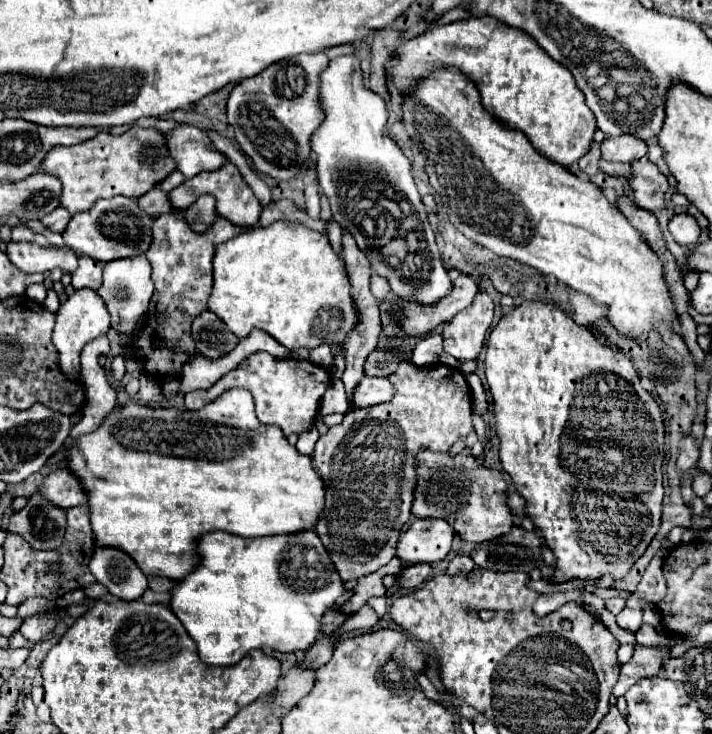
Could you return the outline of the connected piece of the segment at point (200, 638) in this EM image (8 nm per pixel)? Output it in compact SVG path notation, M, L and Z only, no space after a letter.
M313 530L267 538L241 538L229 532L209 532L201 538L199 552L201 564L197 570L171 590L171 610L195 640L199 658L211 666L233 666L249 650L275 650L287 654L311 648L321 636L325 612L347 594L345 582L341 582L337 568Z

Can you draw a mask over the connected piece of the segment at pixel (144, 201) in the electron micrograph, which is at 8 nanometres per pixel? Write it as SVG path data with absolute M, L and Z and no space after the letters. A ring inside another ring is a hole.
M159 186L143 194L143 198L137 200L137 206L141 206L141 210L145 210L147 214L165 214L171 210L167 194Z

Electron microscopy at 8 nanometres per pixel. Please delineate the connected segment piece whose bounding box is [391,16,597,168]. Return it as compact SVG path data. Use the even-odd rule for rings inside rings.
M491 16L467 18L431 28L417 38L403 42L397 48L397 56L399 64L391 72L391 80L399 92L407 92L407 86L427 76L427 72L437 66L455 66L475 82L479 94L483 96L483 108L503 126L521 130L545 158L569 168L589 152L597 126L593 122L593 112L589 110L589 106L585 106L585 96L581 94L581 90L577 90L577 84L573 82L569 70L565 70L565 66L561 66L559 62L553 62L553 58L549 58L549 54L545 54L545 50L541 50L541 46L537 46L537 42L533 42L533 38L529 38L529 34L525 34L523 30L513 30L513 26L505 26Z

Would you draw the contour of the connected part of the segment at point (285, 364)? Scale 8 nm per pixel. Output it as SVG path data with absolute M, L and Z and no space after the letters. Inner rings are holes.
M257 352L245 358L245 362L241 362L241 366L231 370L231 374L221 376L211 388L185 394L185 406L187 410L201 410L209 402L213 402L213 398L219 398L225 390L247 388L253 394L257 418L263 424L279 426L289 436L293 432L301 434L311 428L315 414L319 410L319 400L327 390L327 384L329 384L329 374L317 364L297 358L273 358L271 354Z

